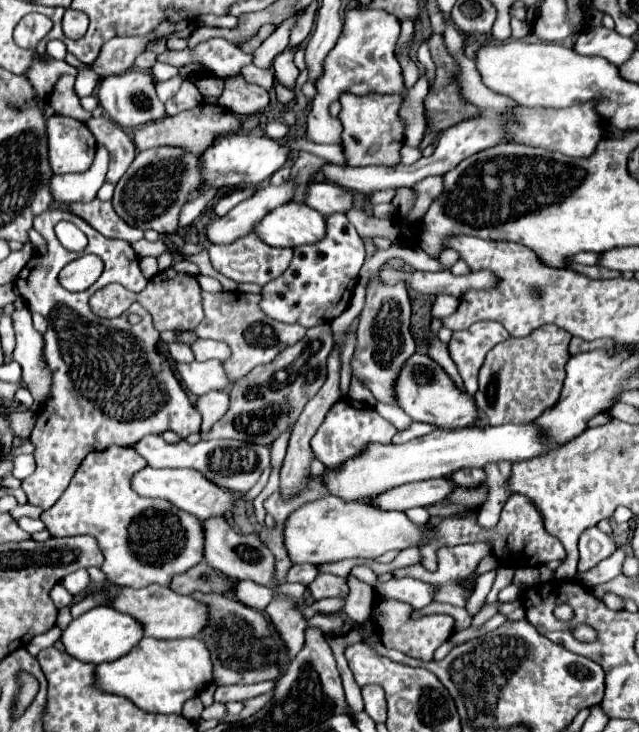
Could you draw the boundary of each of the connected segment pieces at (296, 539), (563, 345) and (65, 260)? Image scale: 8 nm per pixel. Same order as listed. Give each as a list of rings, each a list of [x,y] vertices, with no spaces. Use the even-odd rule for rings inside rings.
[[[323,496],[303,504],[285,520],[283,542],[293,564],[323,564],[345,558],[379,558],[389,550],[417,546],[429,526],[415,526],[403,512],[377,510],[363,502],[345,502],[337,496]]]
[[[541,326],[525,338],[513,338],[497,344],[487,354],[479,372],[475,402],[491,426],[533,422],[543,410],[557,402],[565,380],[565,364],[569,360],[569,340],[571,334],[559,326]]]
[[[47,210],[35,216],[33,228],[45,238],[47,252],[31,258],[31,262],[19,272],[15,286],[27,308],[43,314],[49,322],[43,338],[45,360],[53,384],[51,396],[43,404],[45,408],[37,412],[37,424],[31,434],[37,448],[37,468],[21,482],[21,490],[27,494],[29,504],[47,510],[65,492],[87,452],[103,450],[113,444],[133,446],[143,436],[161,434],[165,430],[173,430],[181,438],[187,438],[189,434],[199,432],[201,416],[193,410],[193,404],[173,376],[167,358],[157,354],[159,332],[153,328],[149,312],[139,302],[133,302],[125,314],[111,320],[91,314],[87,306],[87,298],[111,282],[119,282],[133,292],[141,292],[147,286],[147,280],[139,270],[139,256],[133,248],[123,240],[105,238],[71,212]],[[59,220],[73,222],[87,236],[89,244],[83,254],[95,254],[105,260],[105,270],[99,282],[95,282],[87,292],[73,294],[57,280],[61,268],[79,258],[79,252],[69,252],[57,240],[53,226]],[[129,314],[139,314],[141,322],[131,326],[127,320]]]

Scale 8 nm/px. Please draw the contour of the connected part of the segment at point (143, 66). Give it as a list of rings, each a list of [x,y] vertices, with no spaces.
[[[141,52],[137,58],[135,58],[135,68],[139,68],[139,70],[149,70],[153,64],[155,64],[155,60],[157,60],[157,56],[153,54],[153,52]]]

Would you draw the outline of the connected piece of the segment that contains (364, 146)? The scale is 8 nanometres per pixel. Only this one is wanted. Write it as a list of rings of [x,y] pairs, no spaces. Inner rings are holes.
[[[343,94],[339,98],[341,112],[339,122],[343,126],[341,132],[341,148],[347,158],[347,166],[397,166],[401,162],[401,148],[405,140],[405,122],[399,116],[399,108],[403,104],[401,94]]]

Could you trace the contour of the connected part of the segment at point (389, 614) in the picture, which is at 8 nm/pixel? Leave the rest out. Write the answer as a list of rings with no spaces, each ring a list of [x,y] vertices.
[[[377,594],[373,598],[373,626],[379,634],[381,624],[391,624],[391,626],[383,626],[385,630],[385,638],[381,638],[381,642],[385,644],[385,648],[395,648],[407,656],[419,658],[419,660],[431,660],[433,652],[453,634],[455,630],[455,620],[447,614],[429,614],[429,616],[421,616],[421,618],[411,618],[413,614],[413,606],[399,602],[395,598],[387,598],[383,594]]]

